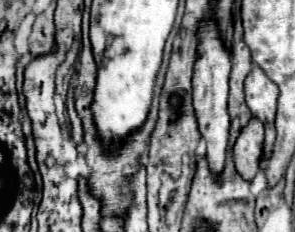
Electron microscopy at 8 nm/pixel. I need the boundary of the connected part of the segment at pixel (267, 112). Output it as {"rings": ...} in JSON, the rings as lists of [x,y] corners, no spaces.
{"rings":[[[255,64],[249,76],[245,78],[245,102],[255,118],[265,124],[265,148],[263,152],[269,154],[275,142],[275,126],[273,118],[277,112],[277,86],[267,78],[267,74]]]}

